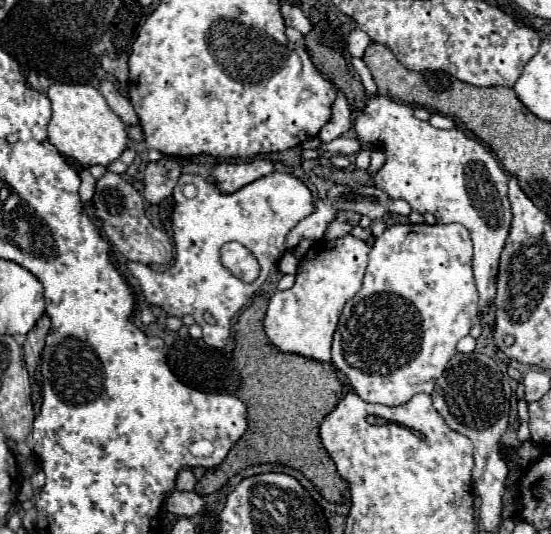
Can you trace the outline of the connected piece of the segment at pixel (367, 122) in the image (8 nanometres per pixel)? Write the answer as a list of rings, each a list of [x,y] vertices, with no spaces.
[[[366,93],[366,107],[354,121],[356,137],[362,145],[362,149],[370,147],[382,147],[386,153],[386,163],[376,173],[376,187],[388,193],[392,199],[404,199],[412,207],[412,211],[418,213],[432,213],[438,223],[462,223],[474,243],[474,279],[480,293],[480,307],[488,309],[488,305],[494,301],[496,293],[496,273],[498,273],[498,257],[504,247],[504,241],[508,237],[512,211],[506,197],[508,191],[508,175],[498,165],[494,153],[482,145],[478,139],[470,139],[460,129],[442,131],[432,127],[428,121],[420,121],[414,117],[412,105],[396,103],[384,95],[368,95]]]

